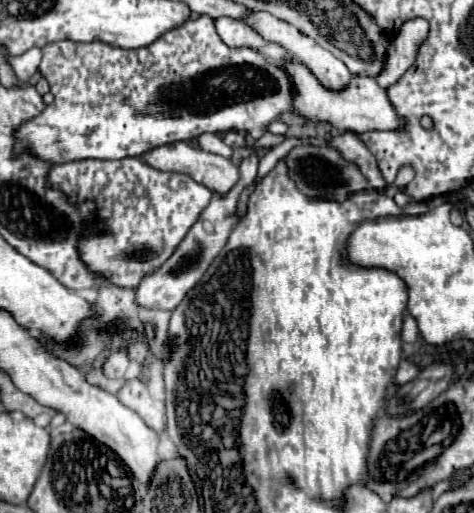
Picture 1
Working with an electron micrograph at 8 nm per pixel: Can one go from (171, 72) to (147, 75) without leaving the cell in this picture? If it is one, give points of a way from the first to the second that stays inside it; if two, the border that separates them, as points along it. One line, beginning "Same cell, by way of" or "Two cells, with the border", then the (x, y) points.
Same cell, by way of (161, 81)

